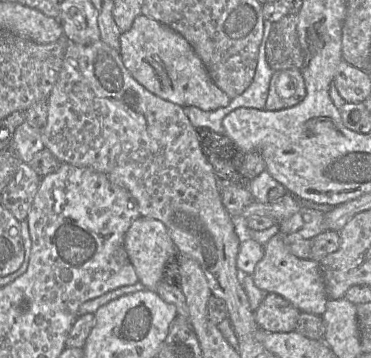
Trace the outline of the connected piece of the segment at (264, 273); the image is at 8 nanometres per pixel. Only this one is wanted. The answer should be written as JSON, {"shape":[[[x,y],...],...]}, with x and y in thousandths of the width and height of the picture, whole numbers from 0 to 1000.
{"shape":[[[752,651],[720,673],[709,693],[709,718],[677,765],[687,799],[720,818],[755,824],[809,872],[868,883],[887,832],[879,821],[860,732],[792,715]]]}

